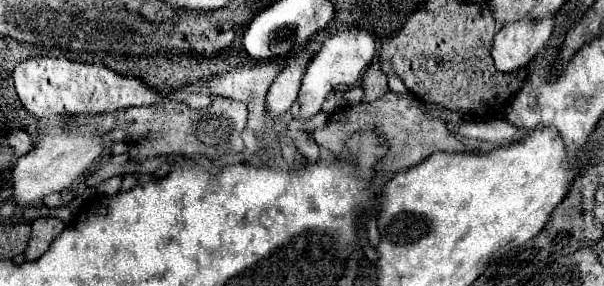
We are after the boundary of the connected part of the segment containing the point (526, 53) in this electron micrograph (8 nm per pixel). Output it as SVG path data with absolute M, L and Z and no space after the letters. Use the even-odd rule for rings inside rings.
M554 17L544 19L520 19L506 23L492 41L492 59L498 71L510 73L528 61L542 49L552 35Z

